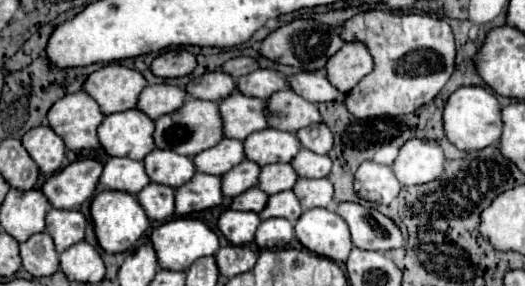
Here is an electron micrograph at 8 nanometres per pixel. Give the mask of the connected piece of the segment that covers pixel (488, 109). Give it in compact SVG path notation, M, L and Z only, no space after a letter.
M470 86L470 88L458 88L444 108L444 130L448 140L464 150L482 150L502 136L502 106L496 98L496 94L484 86Z

